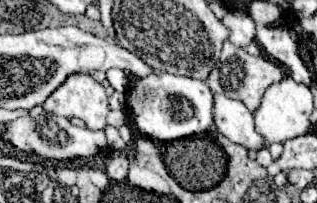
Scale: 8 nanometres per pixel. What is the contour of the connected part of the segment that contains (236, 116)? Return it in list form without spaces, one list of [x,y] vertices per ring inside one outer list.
[[[214,94],[214,126],[230,142],[248,150],[260,150],[264,138],[254,130],[254,118],[238,100],[230,102],[220,94]]]

